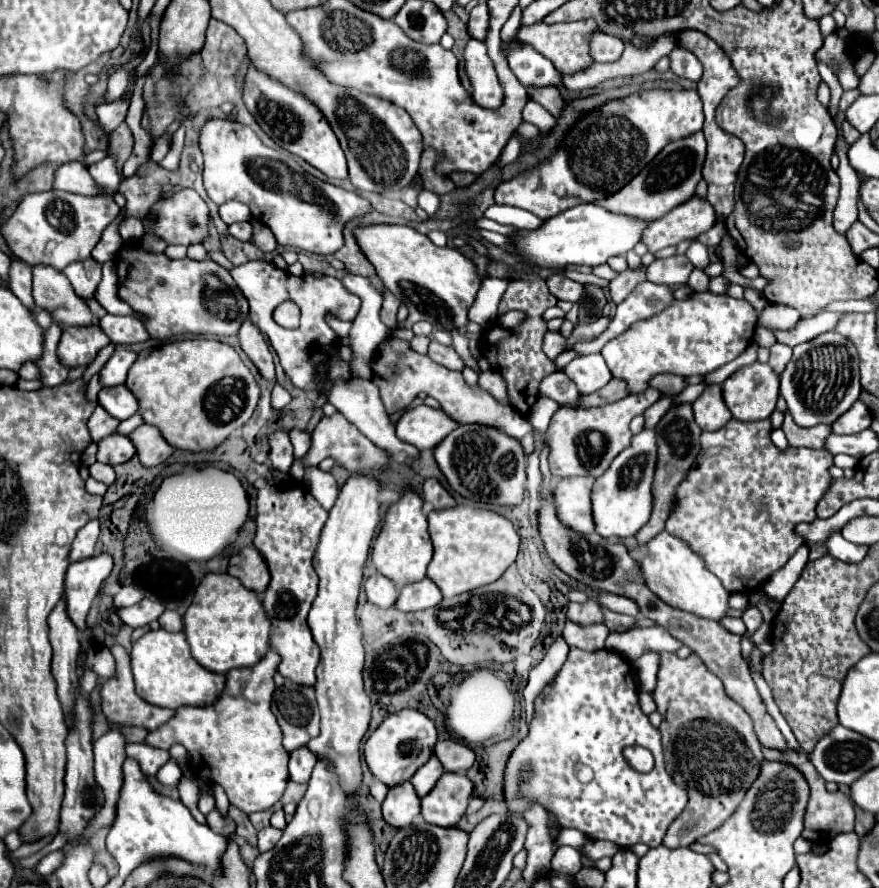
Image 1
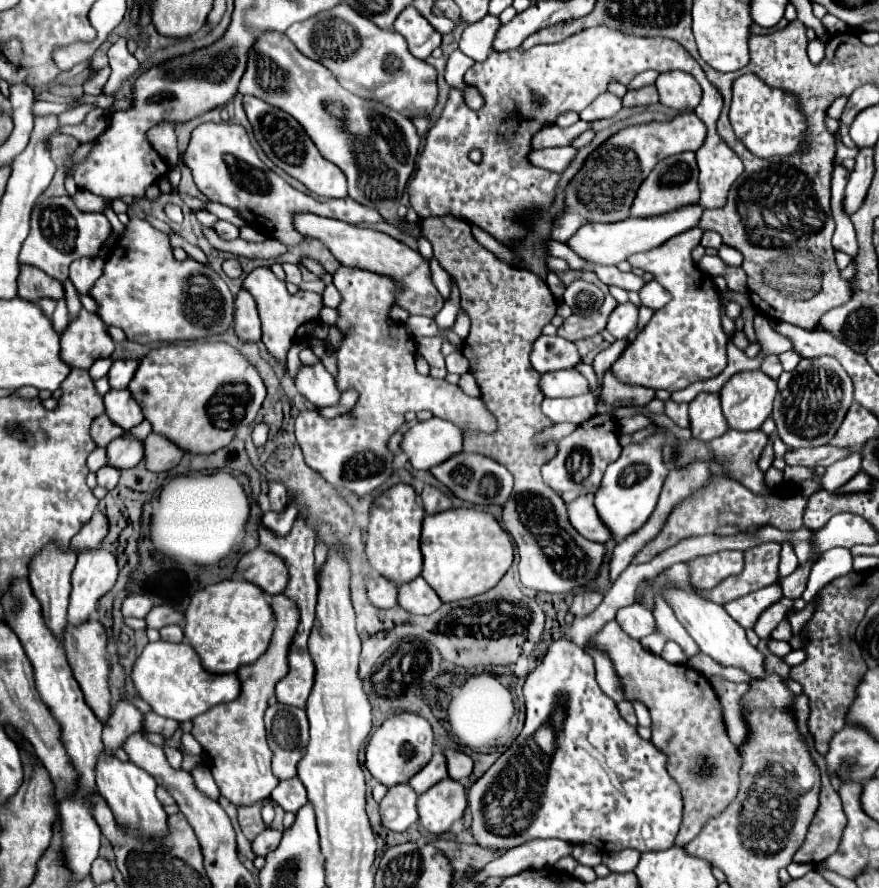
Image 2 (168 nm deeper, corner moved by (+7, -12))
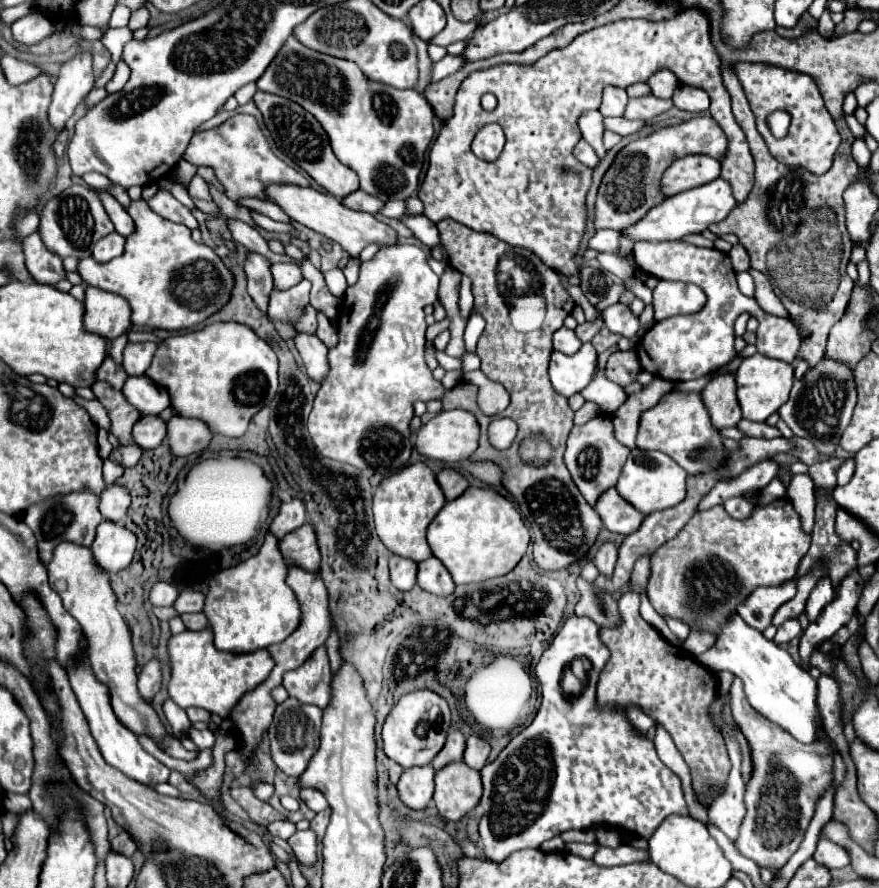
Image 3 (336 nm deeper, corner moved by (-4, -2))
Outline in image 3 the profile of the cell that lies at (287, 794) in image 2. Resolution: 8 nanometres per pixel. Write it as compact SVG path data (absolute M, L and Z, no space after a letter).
M303 788L301 790L301 800L313 810L313 812L321 812L321 810L327 810L329 804L325 800L325 796L317 790L311 790L311 788Z

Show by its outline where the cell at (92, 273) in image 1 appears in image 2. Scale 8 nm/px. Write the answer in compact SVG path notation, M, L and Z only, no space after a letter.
M82 258L70 264L70 280L78 290L78 294L90 292L94 282L102 276L102 266L104 266L104 260L100 258L86 258L86 260Z

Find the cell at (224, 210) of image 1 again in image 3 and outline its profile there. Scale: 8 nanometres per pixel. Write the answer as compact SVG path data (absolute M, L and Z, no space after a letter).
M195 174L193 176L193 180L189 182L189 194L193 196L193 198L201 198L201 200L211 200L211 194L209 194L209 186L207 186L207 182L199 176L199 174Z

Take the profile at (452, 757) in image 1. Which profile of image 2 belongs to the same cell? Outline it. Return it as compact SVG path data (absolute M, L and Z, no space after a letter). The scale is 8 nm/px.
M444 750L444 758L446 758L446 764L448 764L448 776L456 782L462 782L470 776L472 772L472 758L464 752L458 752L458 750Z

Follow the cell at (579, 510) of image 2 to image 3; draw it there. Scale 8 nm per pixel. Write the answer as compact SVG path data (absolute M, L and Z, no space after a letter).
M609 488L605 494L601 494L601 500L597 502L595 510L601 516L605 528L623 536L633 534L645 518L641 512L637 512L637 508L623 500L619 492L615 492L615 488Z

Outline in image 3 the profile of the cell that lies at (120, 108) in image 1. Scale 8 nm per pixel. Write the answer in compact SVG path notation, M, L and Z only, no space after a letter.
M99 192L99 198L103 200L103 206L111 218L111 222L115 224L115 230L121 234L121 236L129 236L133 232L133 220L131 216L125 212L125 208L109 194L103 194Z

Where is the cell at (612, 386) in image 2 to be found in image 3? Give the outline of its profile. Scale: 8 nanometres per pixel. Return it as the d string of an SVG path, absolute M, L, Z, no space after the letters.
M627 350L627 352L613 352L607 360L607 368L605 368L605 376L607 380L625 386L629 382L635 382L637 374L641 370L639 358L635 350Z

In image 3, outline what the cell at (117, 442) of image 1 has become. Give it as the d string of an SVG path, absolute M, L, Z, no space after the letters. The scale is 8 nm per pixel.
M141 416L139 422L133 426L135 444L139 444L145 450L157 448L165 436L167 436L167 422L161 420L159 416Z

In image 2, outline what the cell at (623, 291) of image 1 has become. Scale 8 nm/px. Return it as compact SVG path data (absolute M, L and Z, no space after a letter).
M606 294L604 304L602 304L602 308L598 310L598 314L594 312L592 316L582 316L582 318L576 316L576 314L572 314L572 316L566 318L564 324L558 328L558 336L574 342L574 340L578 340L578 338L590 338L590 336L598 334L602 328L606 328L606 322L608 322L608 318L610 318L610 314L612 314L612 310L614 310L616 306L618 306L618 302L616 302L610 294Z

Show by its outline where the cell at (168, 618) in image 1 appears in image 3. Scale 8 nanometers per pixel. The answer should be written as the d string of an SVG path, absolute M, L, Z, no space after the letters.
M197 612L197 614L181 614L181 618L183 618L183 622L185 622L185 626L189 630L203 630L203 628L209 626L209 620L207 620L207 616L203 616L203 612Z

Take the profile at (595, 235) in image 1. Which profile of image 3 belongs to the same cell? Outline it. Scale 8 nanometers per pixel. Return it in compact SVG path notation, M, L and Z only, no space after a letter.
M717 178L709 184L697 186L693 190L687 190L683 194L675 194L663 204L649 210L645 220L639 220L633 228L623 230L623 236L629 236L631 240L649 240L649 242L663 242L663 240L679 240L687 234L699 234L709 228L709 224L721 222L729 216L729 212L737 206L737 200L733 198L731 186L727 180Z

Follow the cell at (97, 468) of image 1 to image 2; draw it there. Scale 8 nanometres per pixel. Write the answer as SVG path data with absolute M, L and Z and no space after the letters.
M102 466L98 472L96 472L96 482L98 486L106 488L106 490L112 490L116 484L118 484L118 478L120 478L120 472L114 470L112 466Z

